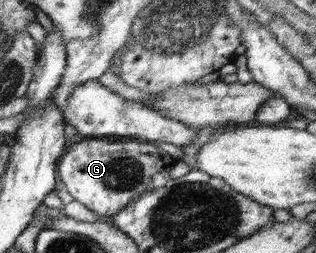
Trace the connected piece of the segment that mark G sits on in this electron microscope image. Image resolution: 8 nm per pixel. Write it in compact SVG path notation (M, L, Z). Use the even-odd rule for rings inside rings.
M85 137L80 142L72 144L67 153L57 163L58 177L66 185L65 189L72 197L94 211L96 215L112 216L122 211L129 203L136 201L142 194L164 187L170 181L170 169L178 159L165 152L152 141L132 140L131 142L116 142L111 137Z

